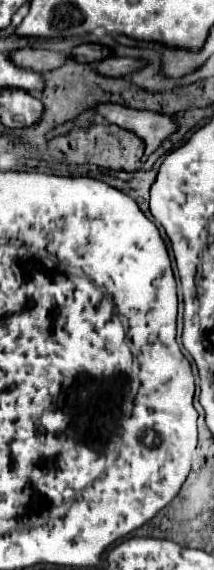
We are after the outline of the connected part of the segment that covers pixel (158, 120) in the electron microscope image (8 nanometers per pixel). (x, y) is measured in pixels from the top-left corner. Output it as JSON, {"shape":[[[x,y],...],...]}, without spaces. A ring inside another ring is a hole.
{"shape":[[[99,104],[95,106],[95,112],[111,124],[117,124],[141,136],[149,152],[155,150],[175,130],[175,124],[167,116],[147,110],[131,110],[119,104]]]}

